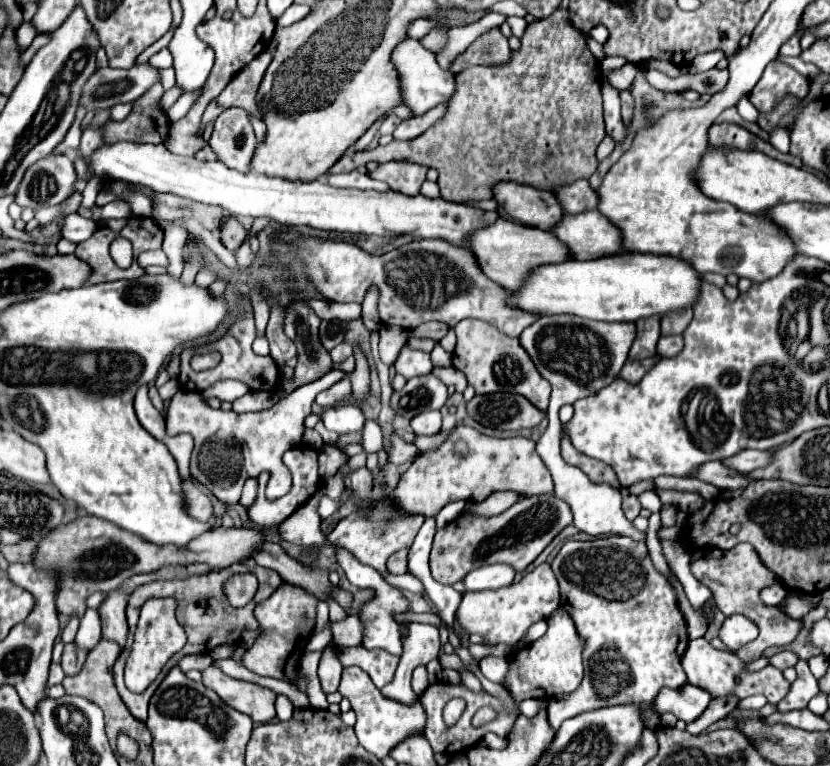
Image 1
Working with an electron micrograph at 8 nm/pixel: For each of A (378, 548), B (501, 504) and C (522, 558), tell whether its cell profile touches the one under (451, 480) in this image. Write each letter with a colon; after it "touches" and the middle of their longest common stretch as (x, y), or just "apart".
A: touches (402, 511)
B: touches (492, 493)
C: touches (537, 495)

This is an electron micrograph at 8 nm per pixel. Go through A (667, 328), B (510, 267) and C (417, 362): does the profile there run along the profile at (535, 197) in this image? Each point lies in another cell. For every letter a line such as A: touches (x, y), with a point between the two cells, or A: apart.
A: apart
B: touches (524, 223)
C: apart

